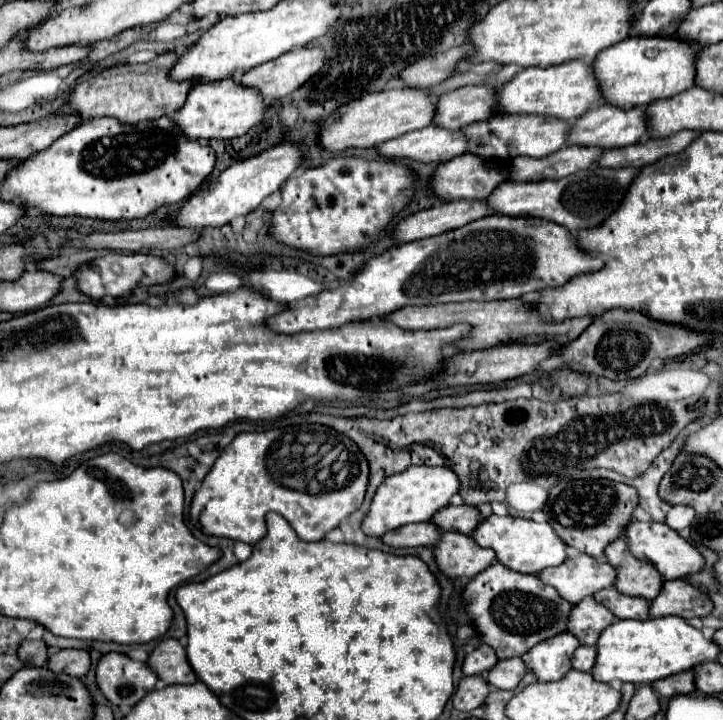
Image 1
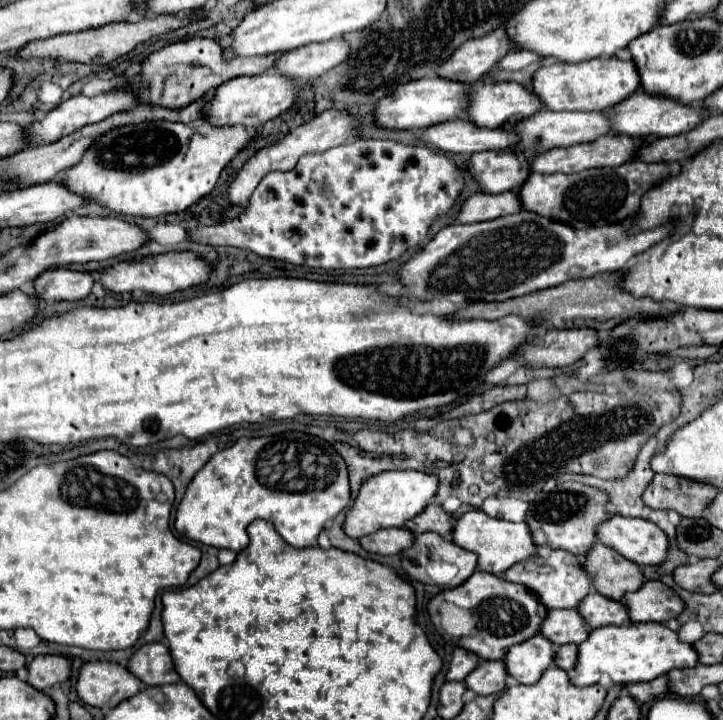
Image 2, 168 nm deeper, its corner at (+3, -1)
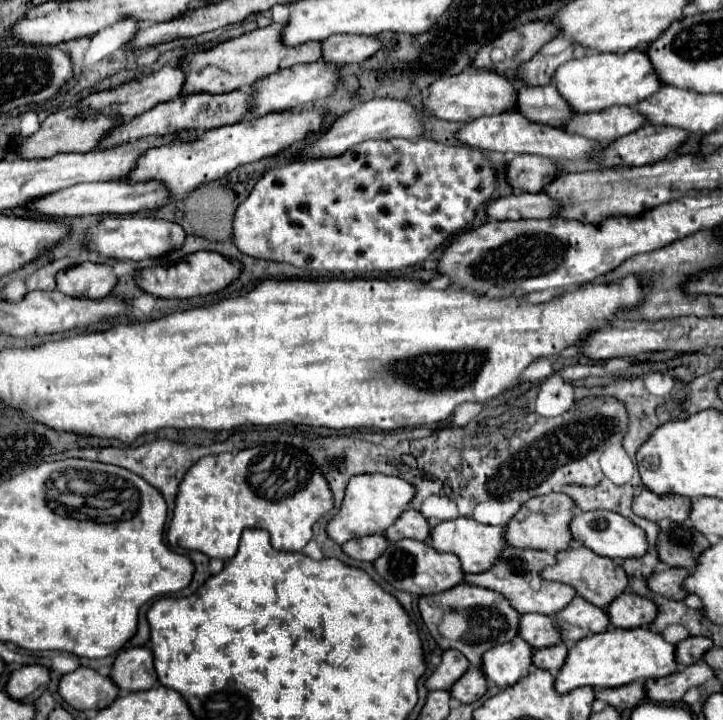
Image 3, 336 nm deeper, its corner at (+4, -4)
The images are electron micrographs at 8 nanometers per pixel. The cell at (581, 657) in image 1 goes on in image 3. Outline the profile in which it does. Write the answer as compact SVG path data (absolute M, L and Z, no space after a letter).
M557 643L557 645L551 645L551 647L543 647L543 649L537 649L535 655L533 655L533 667L539 667L539 669L545 669L545 671L551 671L553 675L559 673L563 661L567 657L567 647L563 643Z

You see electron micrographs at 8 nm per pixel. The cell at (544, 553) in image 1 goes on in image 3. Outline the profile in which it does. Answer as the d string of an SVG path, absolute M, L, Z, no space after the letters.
M457 517L457 519L443 521L443 523L435 525L431 529L431 535L429 535L431 541L429 543L439 553L457 555L461 561L461 569L465 573L481 573L481 571L487 571L501 557L501 551L505 547L503 531L505 531L503 527L483 525L483 523L477 523L475 519L469 519L469 517Z

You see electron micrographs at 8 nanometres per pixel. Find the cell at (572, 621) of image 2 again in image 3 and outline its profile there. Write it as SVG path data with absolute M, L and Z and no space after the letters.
M537 613L521 615L519 637L535 649L549 647L549 645L555 645L561 641L561 635L559 635L559 629L557 629L553 617L537 615Z

